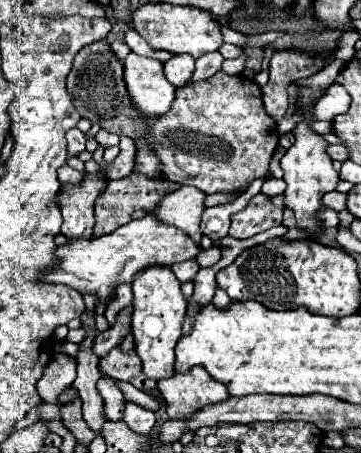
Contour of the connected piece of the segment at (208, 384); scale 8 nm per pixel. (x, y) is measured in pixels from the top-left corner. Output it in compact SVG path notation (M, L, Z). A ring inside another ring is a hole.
M190 370L188 374L174 374L172 378L156 384L170 418L188 420L204 406L228 400L224 384L216 382L206 370Z

